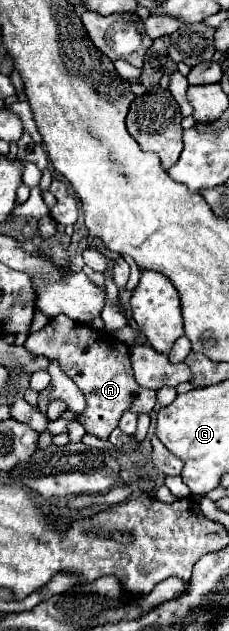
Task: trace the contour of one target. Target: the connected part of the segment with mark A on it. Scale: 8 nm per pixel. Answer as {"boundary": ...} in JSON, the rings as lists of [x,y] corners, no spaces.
{"boundary":[[[58,315],[48,321],[48,325],[36,333],[30,333],[26,339],[26,349],[32,355],[46,355],[56,359],[64,373],[80,387],[86,395],[86,409],[78,417],[86,433],[96,435],[98,439],[108,439],[116,429],[124,411],[150,413],[156,403],[156,391],[143,388],[134,381],[134,371],[130,367],[130,349],[106,329],[98,331],[88,323],[74,323],[66,315]]]}

